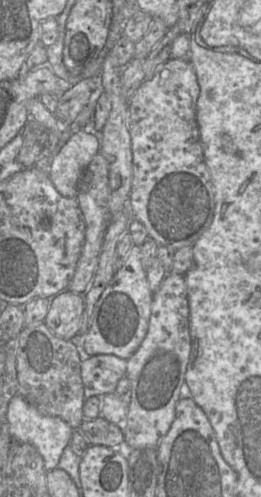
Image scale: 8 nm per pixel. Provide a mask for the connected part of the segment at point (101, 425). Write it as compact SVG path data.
M101 416L83 419L78 430L90 445L102 445L113 449L125 449L122 429Z

